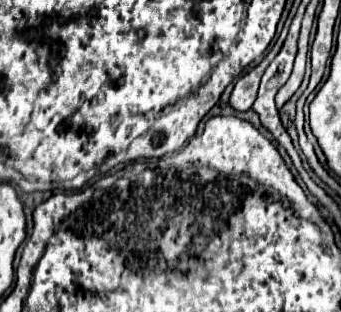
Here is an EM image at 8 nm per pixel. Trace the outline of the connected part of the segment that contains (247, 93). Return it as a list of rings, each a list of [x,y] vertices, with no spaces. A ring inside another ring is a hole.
[[[263,61],[257,67],[253,67],[249,73],[245,73],[243,77],[237,79],[237,83],[233,87],[233,93],[231,93],[231,105],[237,111],[251,109],[251,105],[257,99],[261,77],[263,77]]]

